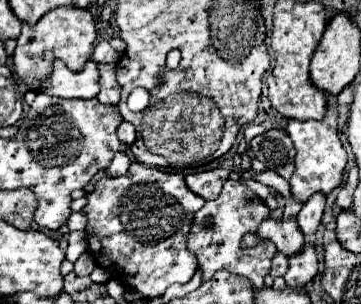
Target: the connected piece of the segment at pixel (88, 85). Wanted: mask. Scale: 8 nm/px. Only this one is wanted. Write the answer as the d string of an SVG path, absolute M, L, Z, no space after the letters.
M55 59L51 73L39 83L37 93L61 99L91 99L99 91L99 71L95 61L87 61L85 69L71 71L63 61Z

